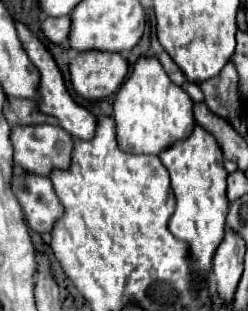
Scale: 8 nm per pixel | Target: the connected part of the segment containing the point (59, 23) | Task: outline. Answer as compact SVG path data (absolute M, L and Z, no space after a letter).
M43 17L41 19L41 27L45 37L51 43L61 43L65 45L69 41L69 31L71 31L71 17Z

